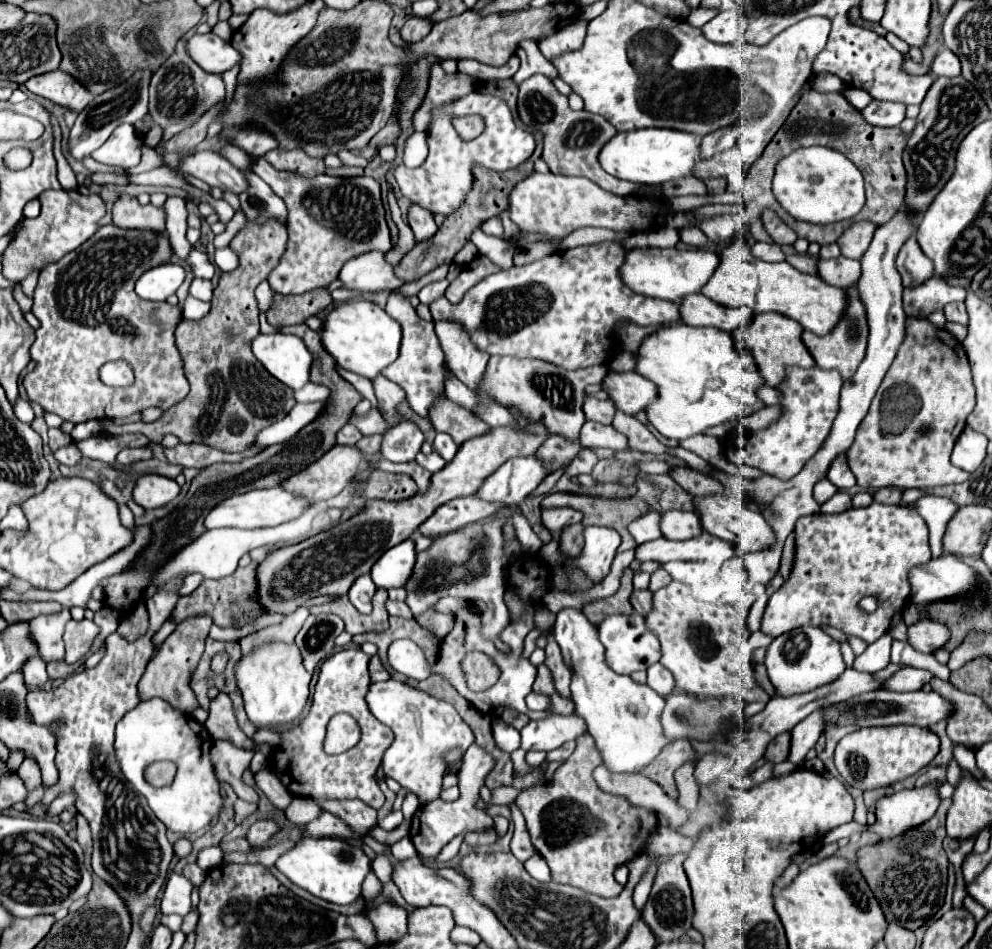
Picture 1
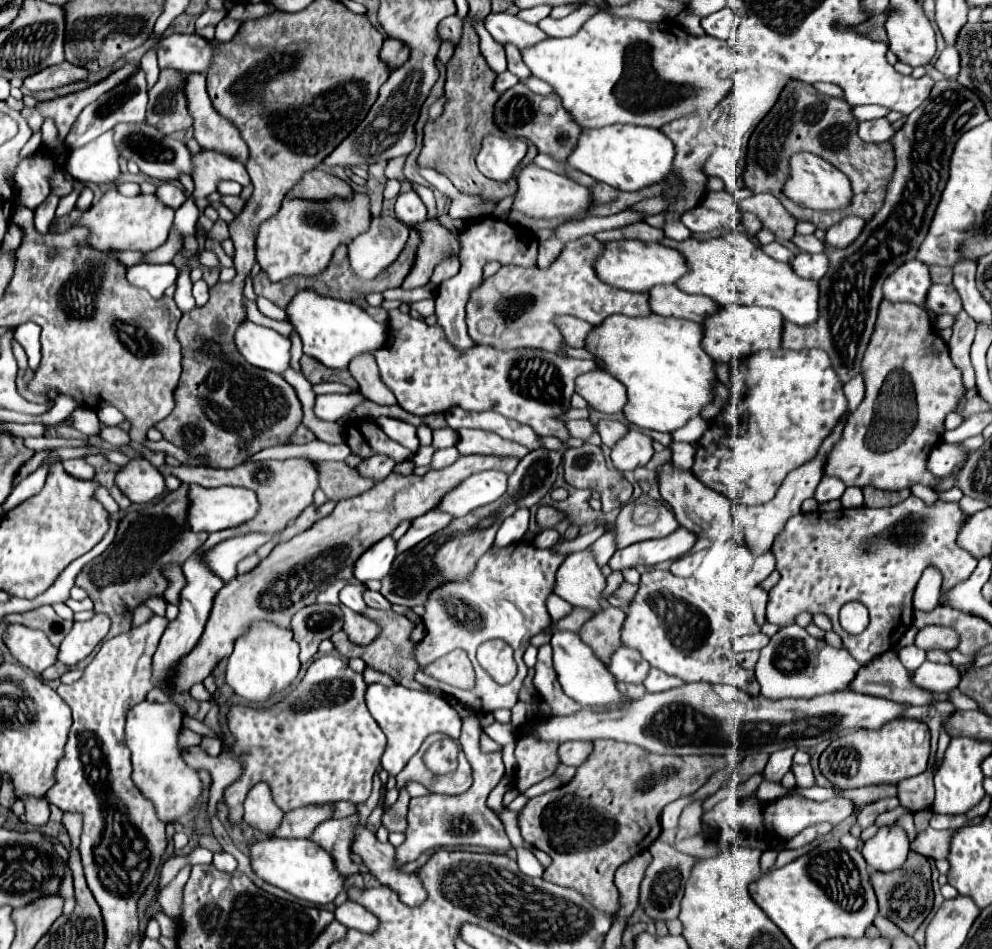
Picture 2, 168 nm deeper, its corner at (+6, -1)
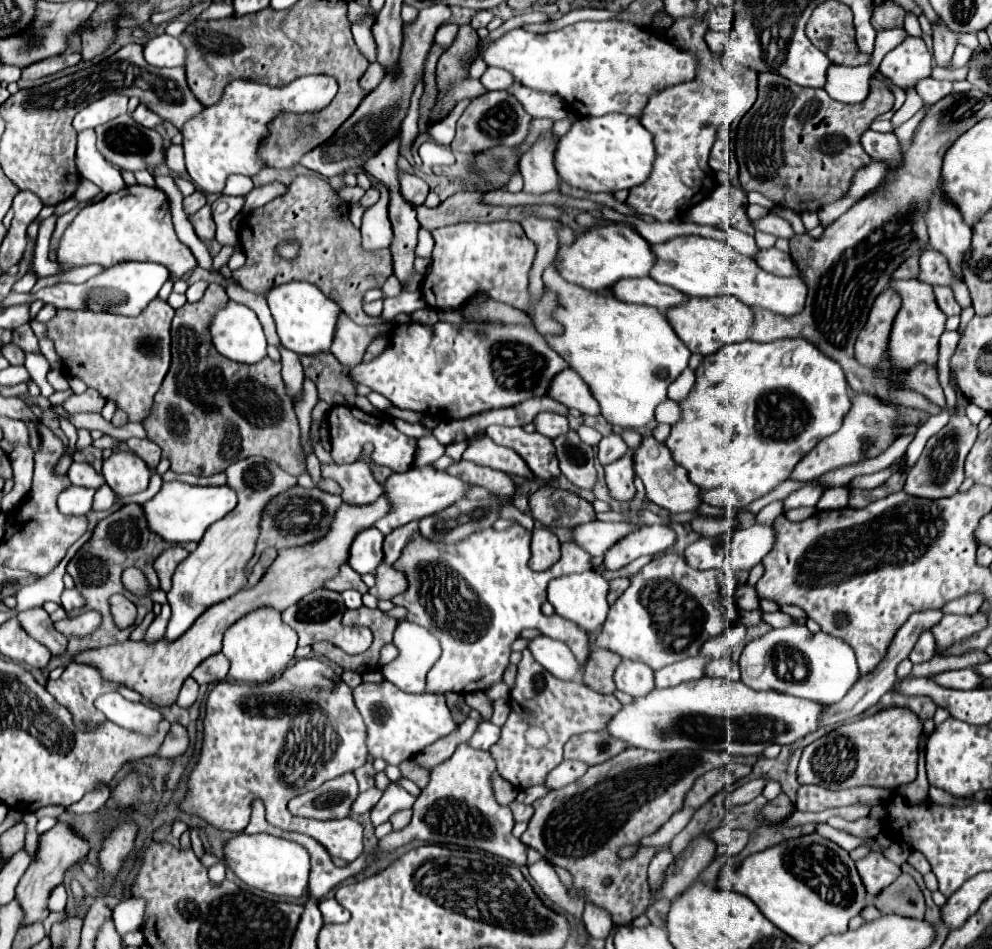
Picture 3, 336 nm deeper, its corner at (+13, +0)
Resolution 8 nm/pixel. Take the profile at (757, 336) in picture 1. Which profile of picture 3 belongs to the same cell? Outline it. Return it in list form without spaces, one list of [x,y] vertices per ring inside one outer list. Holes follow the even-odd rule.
[[[712,296],[712,298],[688,298],[678,308],[666,310],[664,316],[668,318],[670,326],[682,338],[690,352],[708,356],[718,352],[718,348],[726,344],[742,342],[748,338],[752,310],[734,296]]]

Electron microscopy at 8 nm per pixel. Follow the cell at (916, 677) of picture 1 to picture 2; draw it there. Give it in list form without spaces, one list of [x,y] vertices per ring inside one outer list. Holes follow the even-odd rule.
[[[925,661],[919,669],[913,671],[913,683],[929,693],[947,693],[957,687],[961,673],[951,665]]]

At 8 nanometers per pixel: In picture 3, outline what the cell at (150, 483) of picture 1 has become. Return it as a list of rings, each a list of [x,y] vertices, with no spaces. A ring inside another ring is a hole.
[[[114,452],[102,464],[102,476],[118,496],[146,490],[150,474],[152,472],[146,468],[146,462],[134,452]]]

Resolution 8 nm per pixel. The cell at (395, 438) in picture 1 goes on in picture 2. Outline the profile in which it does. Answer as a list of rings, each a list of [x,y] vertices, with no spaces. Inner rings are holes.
[[[373,455],[373,457],[365,459],[365,463],[361,463],[357,469],[359,469],[359,473],[367,473],[365,477],[373,477],[375,481],[383,481],[393,471],[395,465],[397,465],[397,461],[387,455]]]

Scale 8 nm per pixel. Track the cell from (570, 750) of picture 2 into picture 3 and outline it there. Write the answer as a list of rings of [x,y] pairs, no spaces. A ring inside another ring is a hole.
[[[606,730],[600,732],[584,732],[574,738],[570,738],[564,746],[564,758],[566,760],[582,760],[586,764],[602,764],[616,754],[624,752],[628,744],[624,740],[618,740],[610,736]]]

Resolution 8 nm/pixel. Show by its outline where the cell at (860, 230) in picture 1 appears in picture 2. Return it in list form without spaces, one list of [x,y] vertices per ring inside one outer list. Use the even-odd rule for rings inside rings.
[[[843,219],[837,225],[833,225],[831,229],[827,229],[825,241],[829,247],[833,249],[845,249],[849,247],[865,229],[865,221],[863,219]]]

